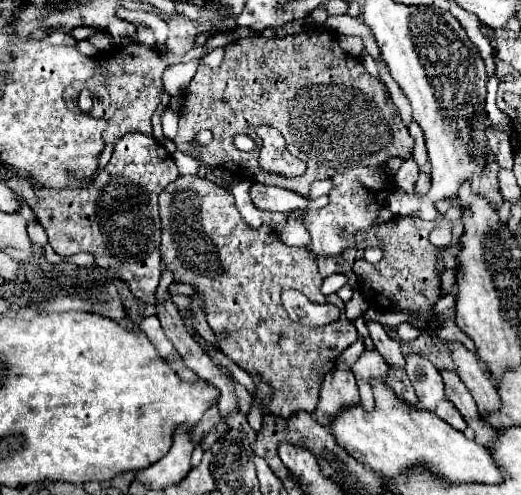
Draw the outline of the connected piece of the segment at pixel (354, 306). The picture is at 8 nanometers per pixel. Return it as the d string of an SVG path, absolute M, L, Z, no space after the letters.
M356 290L352 298L345 304L346 317L349 320L354 320L364 313L369 306L369 301L364 297L364 294L360 290Z

